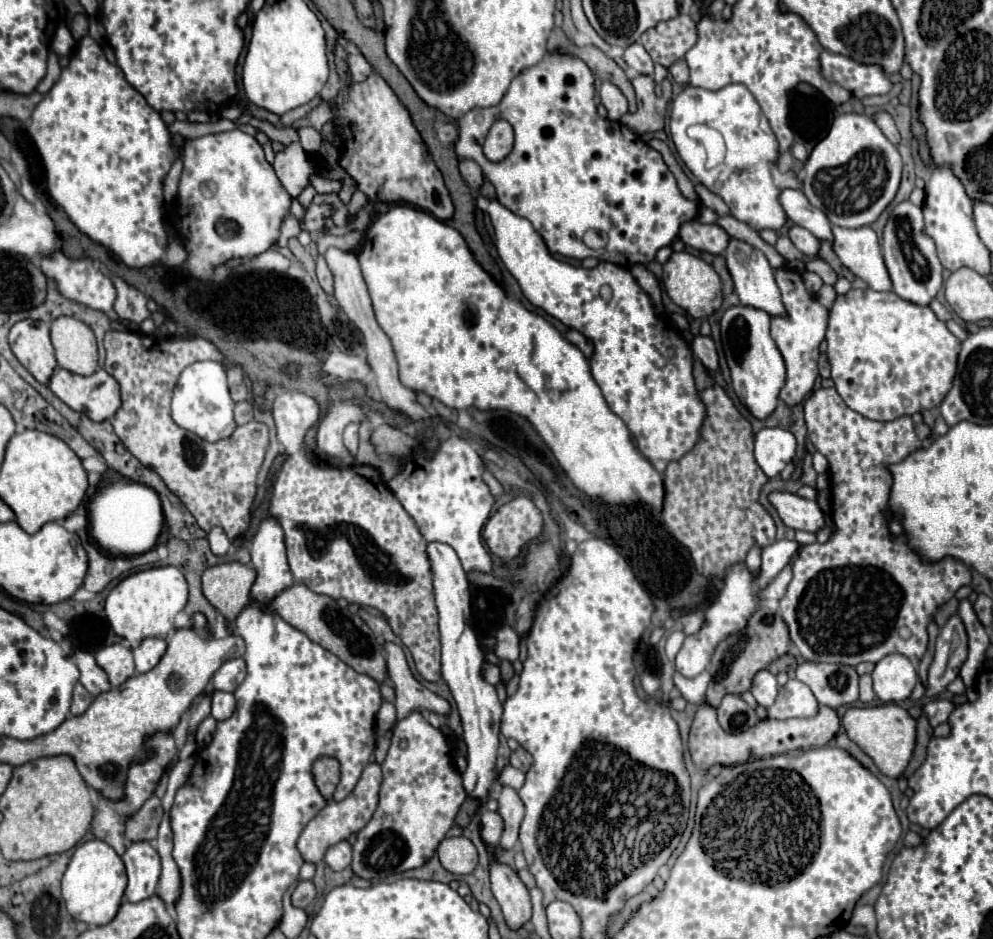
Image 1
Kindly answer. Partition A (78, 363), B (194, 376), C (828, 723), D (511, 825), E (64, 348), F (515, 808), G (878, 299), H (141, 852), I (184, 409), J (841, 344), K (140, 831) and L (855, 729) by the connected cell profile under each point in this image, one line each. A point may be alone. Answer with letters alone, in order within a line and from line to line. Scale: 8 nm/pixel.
A E
B I
C
D F
G J
H
K
L

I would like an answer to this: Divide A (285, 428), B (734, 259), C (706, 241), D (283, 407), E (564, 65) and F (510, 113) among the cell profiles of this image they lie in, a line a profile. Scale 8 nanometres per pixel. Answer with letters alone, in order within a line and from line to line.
A D
B
C
E F

